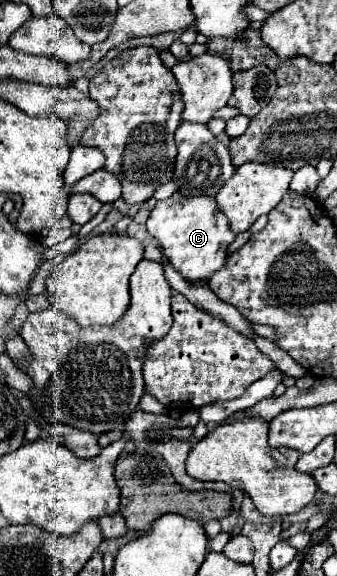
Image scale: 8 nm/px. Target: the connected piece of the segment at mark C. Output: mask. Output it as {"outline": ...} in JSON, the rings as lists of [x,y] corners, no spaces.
{"outline":[[[173,193],[165,201],[157,201],[147,219],[149,233],[159,241],[167,263],[175,267],[189,283],[203,283],[227,265],[227,247],[233,243],[235,233],[229,229],[227,219],[219,213],[215,199],[207,197],[183,197]]]}

